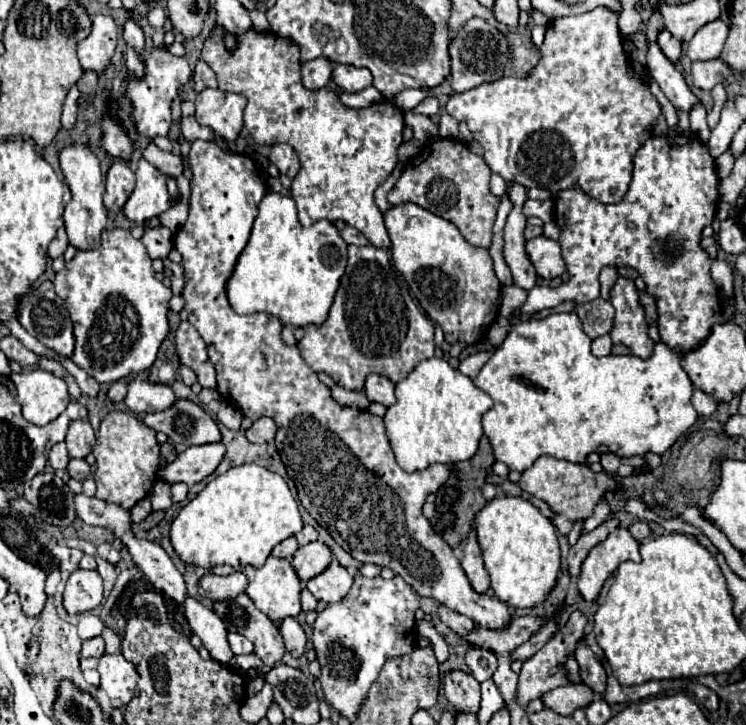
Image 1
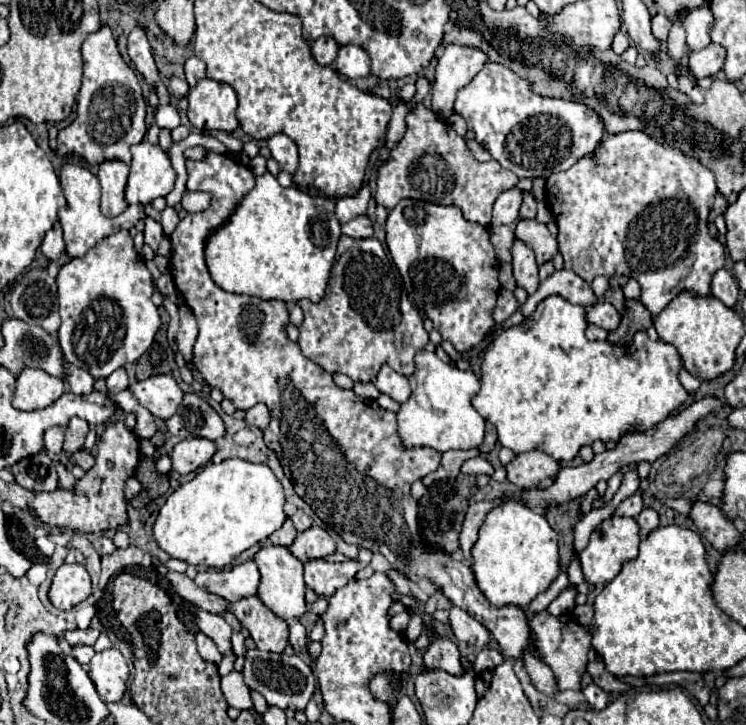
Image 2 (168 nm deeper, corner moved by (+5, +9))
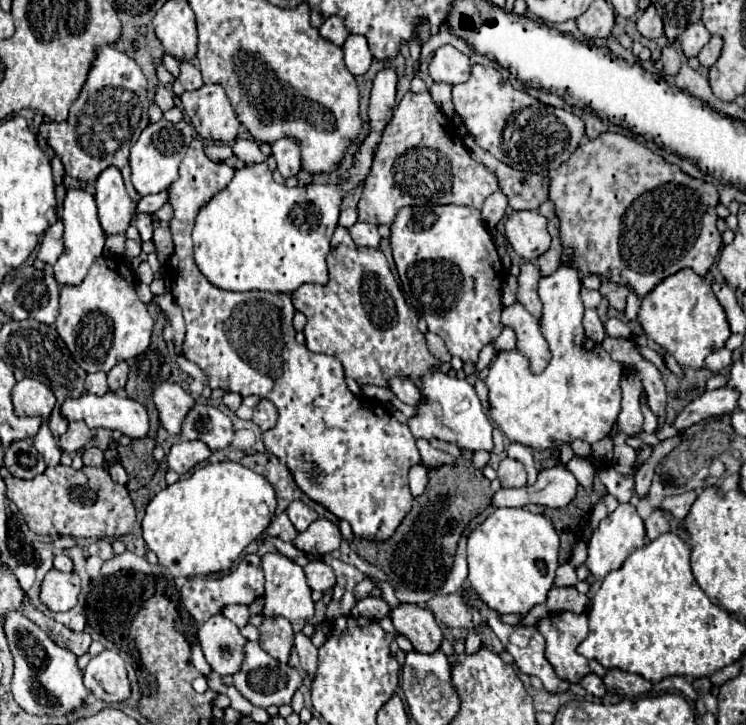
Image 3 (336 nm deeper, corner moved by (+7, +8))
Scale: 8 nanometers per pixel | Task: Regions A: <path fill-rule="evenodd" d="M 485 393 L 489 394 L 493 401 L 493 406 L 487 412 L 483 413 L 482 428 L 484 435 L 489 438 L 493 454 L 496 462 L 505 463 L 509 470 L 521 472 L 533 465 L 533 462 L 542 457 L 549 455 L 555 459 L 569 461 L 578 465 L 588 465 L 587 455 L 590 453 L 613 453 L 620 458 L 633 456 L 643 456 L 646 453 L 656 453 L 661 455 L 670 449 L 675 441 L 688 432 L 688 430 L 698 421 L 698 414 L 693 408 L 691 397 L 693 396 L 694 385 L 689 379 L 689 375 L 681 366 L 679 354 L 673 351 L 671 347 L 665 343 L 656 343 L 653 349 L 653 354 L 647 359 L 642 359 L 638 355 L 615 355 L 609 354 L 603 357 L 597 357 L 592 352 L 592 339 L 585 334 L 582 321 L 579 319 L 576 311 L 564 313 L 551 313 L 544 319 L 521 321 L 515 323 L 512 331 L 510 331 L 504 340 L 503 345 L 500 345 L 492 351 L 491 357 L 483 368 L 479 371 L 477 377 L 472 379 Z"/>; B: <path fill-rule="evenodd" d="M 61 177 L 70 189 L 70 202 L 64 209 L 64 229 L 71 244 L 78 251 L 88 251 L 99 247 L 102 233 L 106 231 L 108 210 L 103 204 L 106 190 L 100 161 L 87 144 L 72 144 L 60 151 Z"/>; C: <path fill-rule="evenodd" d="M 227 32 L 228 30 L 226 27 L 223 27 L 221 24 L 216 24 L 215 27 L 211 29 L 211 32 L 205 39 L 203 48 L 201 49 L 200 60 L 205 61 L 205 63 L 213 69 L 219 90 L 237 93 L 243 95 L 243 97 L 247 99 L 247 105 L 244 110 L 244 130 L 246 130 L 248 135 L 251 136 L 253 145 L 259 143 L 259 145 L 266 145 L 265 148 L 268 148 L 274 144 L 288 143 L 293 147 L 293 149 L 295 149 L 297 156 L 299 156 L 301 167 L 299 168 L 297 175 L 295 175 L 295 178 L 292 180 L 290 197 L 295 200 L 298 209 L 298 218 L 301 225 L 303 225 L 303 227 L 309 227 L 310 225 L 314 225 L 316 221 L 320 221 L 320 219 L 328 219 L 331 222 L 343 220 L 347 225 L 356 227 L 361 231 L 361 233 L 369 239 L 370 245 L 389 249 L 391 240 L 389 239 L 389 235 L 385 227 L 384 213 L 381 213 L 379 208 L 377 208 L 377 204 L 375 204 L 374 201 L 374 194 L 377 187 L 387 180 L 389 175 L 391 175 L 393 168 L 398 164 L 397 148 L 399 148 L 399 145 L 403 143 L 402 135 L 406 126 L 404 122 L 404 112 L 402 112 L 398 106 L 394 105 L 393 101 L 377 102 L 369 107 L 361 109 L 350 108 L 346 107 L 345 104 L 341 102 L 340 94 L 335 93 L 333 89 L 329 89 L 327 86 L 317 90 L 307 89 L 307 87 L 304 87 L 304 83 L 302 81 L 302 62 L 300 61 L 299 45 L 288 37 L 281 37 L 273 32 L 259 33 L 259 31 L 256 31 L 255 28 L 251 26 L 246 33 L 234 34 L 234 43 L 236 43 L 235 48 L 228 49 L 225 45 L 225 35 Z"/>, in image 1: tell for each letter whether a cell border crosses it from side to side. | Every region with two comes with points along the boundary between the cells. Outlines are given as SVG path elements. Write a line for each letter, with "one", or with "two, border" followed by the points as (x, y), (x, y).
A: one
B: one
C: one

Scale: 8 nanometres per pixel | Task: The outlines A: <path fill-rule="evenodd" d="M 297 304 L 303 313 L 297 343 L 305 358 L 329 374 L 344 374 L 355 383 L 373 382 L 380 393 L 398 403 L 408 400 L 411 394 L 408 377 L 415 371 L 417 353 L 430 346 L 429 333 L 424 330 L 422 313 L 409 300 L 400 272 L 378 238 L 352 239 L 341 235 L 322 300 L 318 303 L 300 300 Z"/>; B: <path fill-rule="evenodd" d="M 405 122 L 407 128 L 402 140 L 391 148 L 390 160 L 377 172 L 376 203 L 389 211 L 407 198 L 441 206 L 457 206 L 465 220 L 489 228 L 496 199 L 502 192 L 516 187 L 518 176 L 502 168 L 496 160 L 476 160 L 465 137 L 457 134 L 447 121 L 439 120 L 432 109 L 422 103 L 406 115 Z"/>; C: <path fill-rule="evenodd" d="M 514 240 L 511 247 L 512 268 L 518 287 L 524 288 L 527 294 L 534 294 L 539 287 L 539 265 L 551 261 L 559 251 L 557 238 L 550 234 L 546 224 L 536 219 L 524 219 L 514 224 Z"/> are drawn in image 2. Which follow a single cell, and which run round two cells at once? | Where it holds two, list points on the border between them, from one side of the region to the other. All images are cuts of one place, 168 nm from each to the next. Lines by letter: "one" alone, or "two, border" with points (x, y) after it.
A: two, border (407, 377), (389, 365), (383, 364), (377, 371), (373, 381)
B: one
C: two, border (515, 237), (521, 239), (533, 251), (538, 265)

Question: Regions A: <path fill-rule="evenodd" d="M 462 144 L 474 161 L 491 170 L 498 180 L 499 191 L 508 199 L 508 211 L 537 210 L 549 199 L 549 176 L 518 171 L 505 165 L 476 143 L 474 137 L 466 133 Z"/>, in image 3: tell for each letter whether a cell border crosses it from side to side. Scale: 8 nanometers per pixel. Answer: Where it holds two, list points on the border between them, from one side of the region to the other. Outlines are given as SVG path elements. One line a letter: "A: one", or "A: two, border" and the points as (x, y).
A: one

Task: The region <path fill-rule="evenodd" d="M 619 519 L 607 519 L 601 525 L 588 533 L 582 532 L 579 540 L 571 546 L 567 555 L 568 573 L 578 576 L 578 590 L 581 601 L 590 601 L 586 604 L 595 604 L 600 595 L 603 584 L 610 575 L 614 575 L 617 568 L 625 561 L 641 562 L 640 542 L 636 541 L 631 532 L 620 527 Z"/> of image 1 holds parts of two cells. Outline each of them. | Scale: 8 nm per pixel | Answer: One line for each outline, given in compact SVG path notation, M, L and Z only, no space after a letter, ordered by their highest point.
M607 519L601 525L595 527L593 531L588 531L588 533L582 532L579 536L579 540L575 545L571 546L567 555L567 566L568 573L571 576L579 576L581 565L584 559L589 555L589 551L604 541L610 533L615 531L620 527L619 519Z
M618 527L604 541L595 545L584 559L577 583L581 601L595 604L603 584L610 575L615 574L621 563L641 560L640 542L627 528Z

